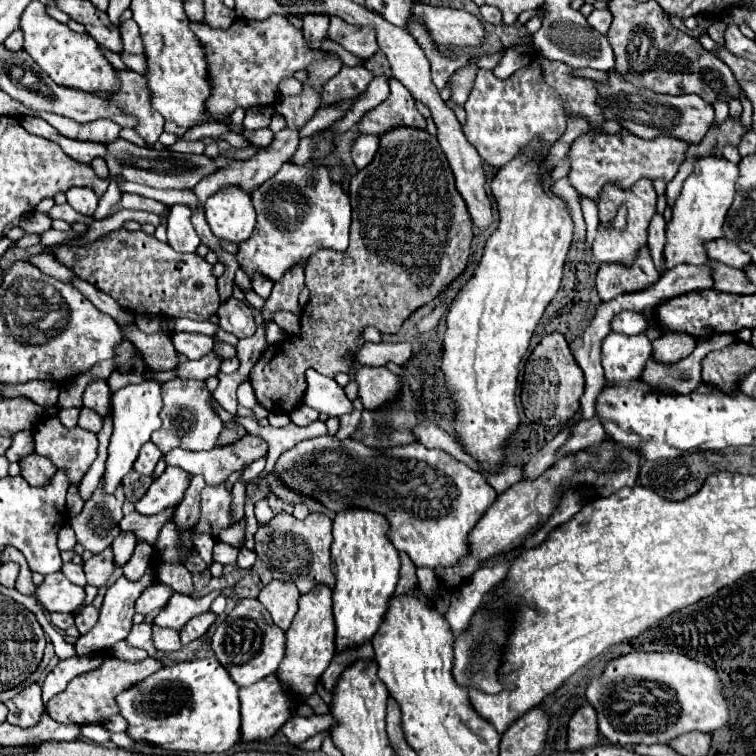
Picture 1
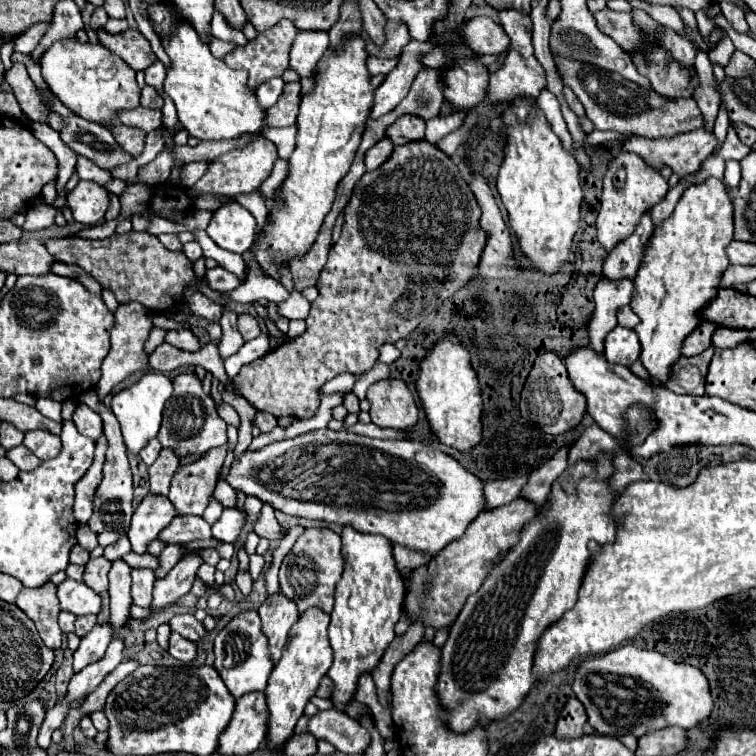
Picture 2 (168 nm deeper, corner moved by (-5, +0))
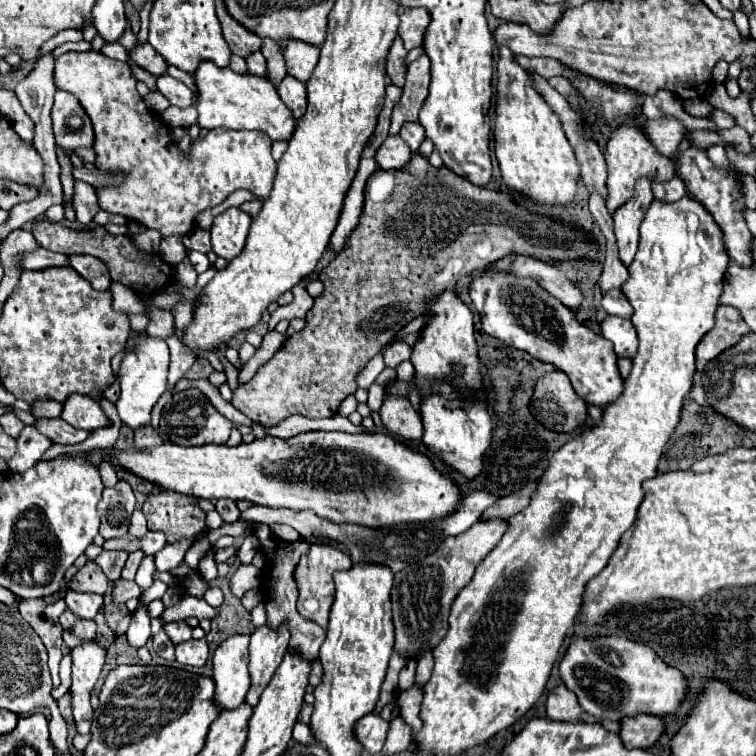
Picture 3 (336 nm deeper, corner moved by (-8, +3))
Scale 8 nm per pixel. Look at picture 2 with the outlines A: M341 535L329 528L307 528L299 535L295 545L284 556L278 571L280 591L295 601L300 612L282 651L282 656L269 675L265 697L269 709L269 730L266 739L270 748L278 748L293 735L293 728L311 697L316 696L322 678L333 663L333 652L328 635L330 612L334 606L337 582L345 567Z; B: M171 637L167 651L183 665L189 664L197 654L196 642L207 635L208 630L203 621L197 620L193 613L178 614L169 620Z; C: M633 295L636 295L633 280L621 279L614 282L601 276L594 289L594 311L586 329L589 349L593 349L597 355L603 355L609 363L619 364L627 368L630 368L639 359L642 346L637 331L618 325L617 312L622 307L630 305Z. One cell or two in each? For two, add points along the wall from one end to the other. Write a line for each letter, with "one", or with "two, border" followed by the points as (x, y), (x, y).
A: two, border (329, 613), (318, 606), (312, 606), (300, 614)
B: two, border (172, 631), (175, 630), (186, 639), (195, 642)
C: two, border (618, 325), (604, 337), (602, 354)

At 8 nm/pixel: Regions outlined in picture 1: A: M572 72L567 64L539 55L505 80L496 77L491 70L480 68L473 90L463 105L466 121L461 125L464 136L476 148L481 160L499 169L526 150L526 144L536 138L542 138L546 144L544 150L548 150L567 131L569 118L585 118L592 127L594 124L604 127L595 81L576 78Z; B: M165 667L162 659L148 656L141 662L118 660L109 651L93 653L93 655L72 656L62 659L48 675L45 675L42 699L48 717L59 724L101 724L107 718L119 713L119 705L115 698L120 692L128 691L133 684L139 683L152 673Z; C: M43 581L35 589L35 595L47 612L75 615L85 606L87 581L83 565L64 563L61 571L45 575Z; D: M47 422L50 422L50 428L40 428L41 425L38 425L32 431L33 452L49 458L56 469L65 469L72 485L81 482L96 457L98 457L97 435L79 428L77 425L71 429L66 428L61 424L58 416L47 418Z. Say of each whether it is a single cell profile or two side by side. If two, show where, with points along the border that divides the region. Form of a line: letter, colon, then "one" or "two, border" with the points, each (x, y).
A: one
B: two, border (104, 652), (102, 661), (96, 669), (76, 675), (64, 689), (54, 695), (45, 705)
C: two, border (61, 570), (73, 583), (84, 587)
D: one

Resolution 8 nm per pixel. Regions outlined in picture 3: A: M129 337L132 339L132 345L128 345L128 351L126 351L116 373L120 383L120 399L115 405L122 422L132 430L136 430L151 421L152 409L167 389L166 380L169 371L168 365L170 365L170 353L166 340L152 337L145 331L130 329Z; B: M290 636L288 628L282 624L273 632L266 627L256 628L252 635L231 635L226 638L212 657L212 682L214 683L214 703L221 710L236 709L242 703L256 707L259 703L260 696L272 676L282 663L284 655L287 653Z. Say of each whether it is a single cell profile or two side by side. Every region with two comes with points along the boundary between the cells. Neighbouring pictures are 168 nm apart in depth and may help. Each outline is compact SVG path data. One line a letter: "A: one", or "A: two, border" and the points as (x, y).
A: one
B: two, border (249, 636), (247, 670), (250, 683), (244, 697), (245, 702)

